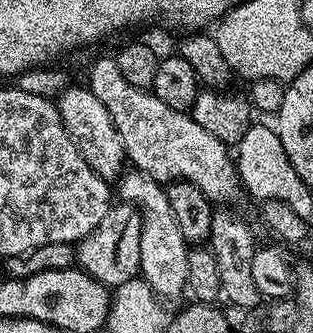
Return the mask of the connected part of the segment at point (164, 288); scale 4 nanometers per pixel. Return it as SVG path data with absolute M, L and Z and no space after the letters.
M136 170L130 171L124 177L124 184L126 190L129 191L128 199L141 213L140 279L147 281L153 293L160 296L162 301L177 300L181 295L186 295L189 286L187 282L187 254L190 245L186 244L182 232L179 231L179 225L175 223L175 213L171 211L171 206L167 203L164 187L152 180L150 176L146 176L144 172Z

